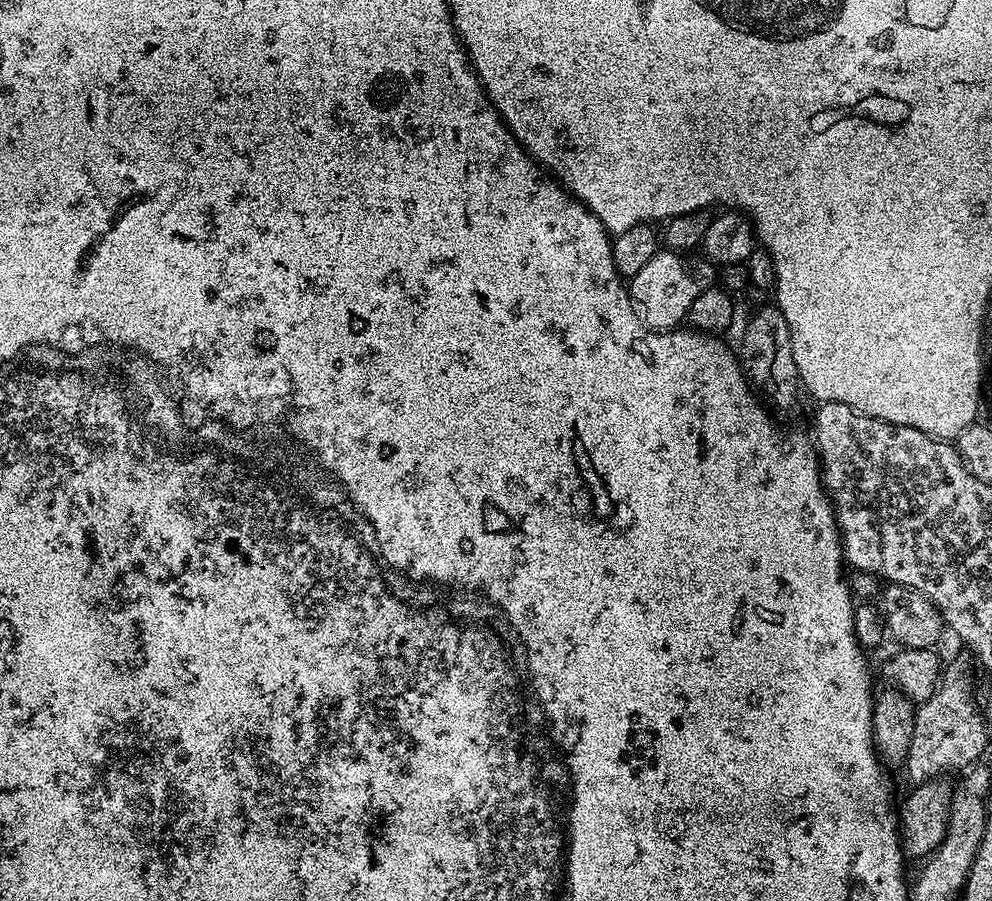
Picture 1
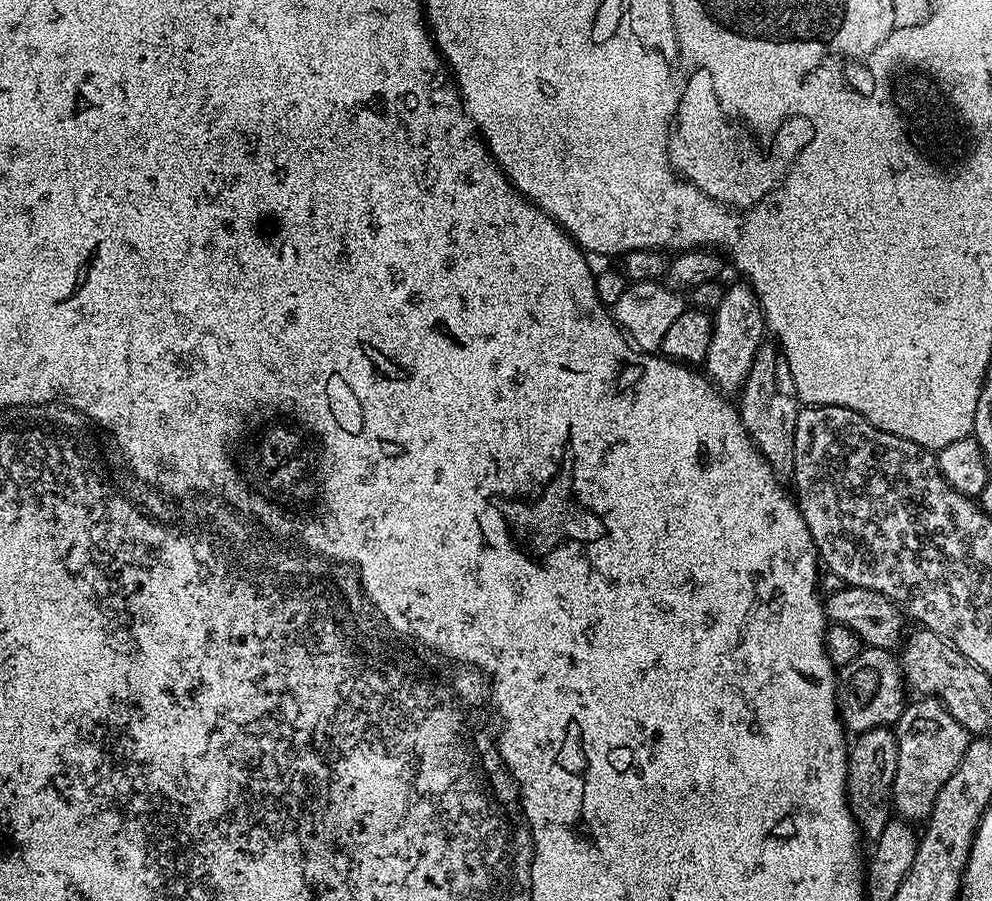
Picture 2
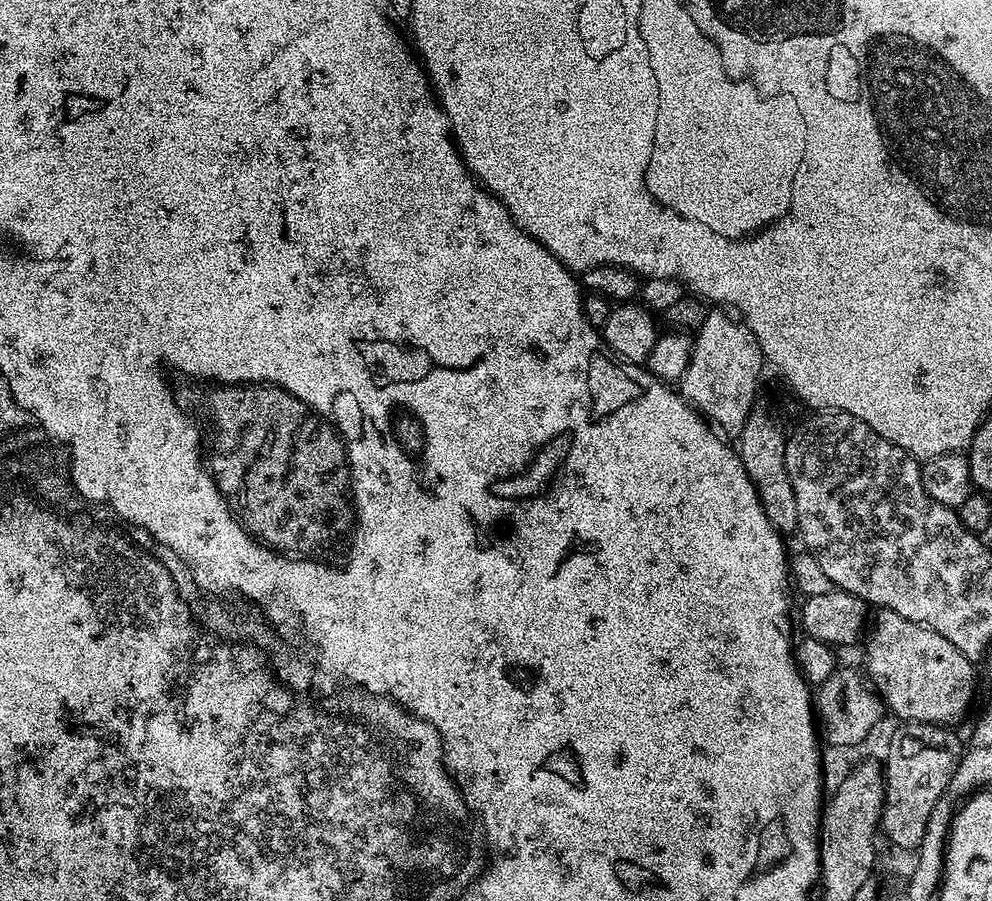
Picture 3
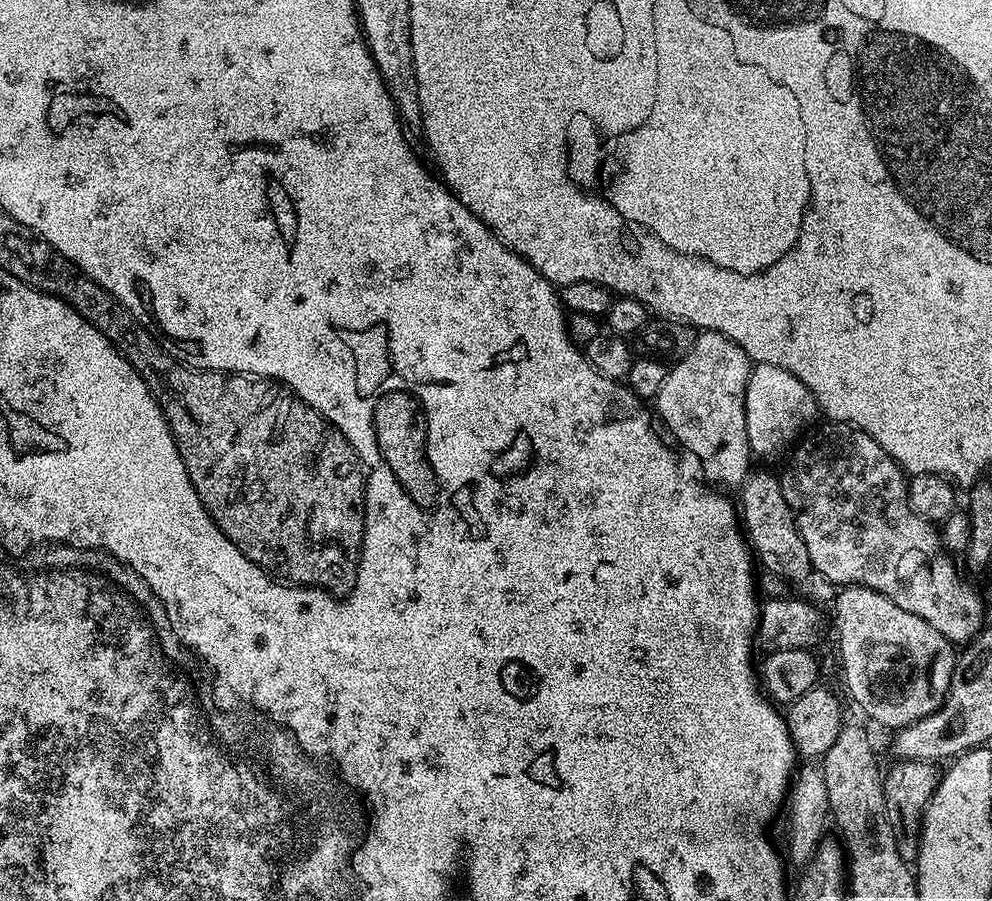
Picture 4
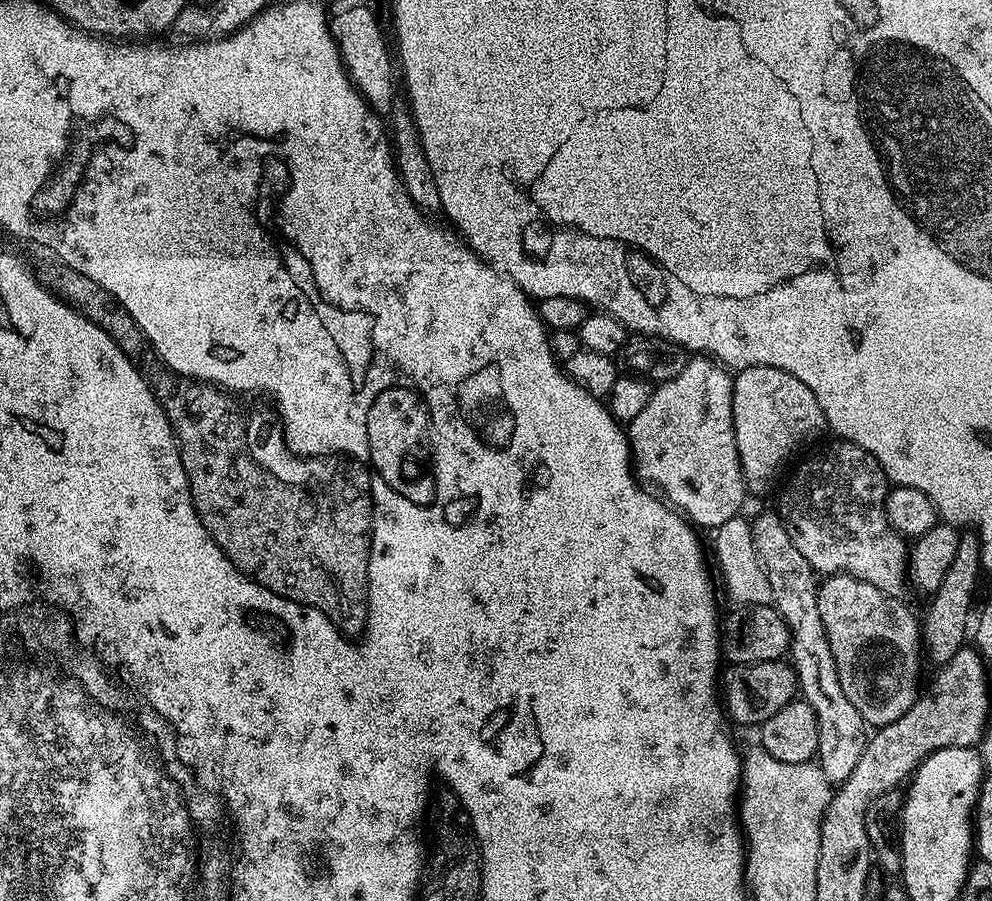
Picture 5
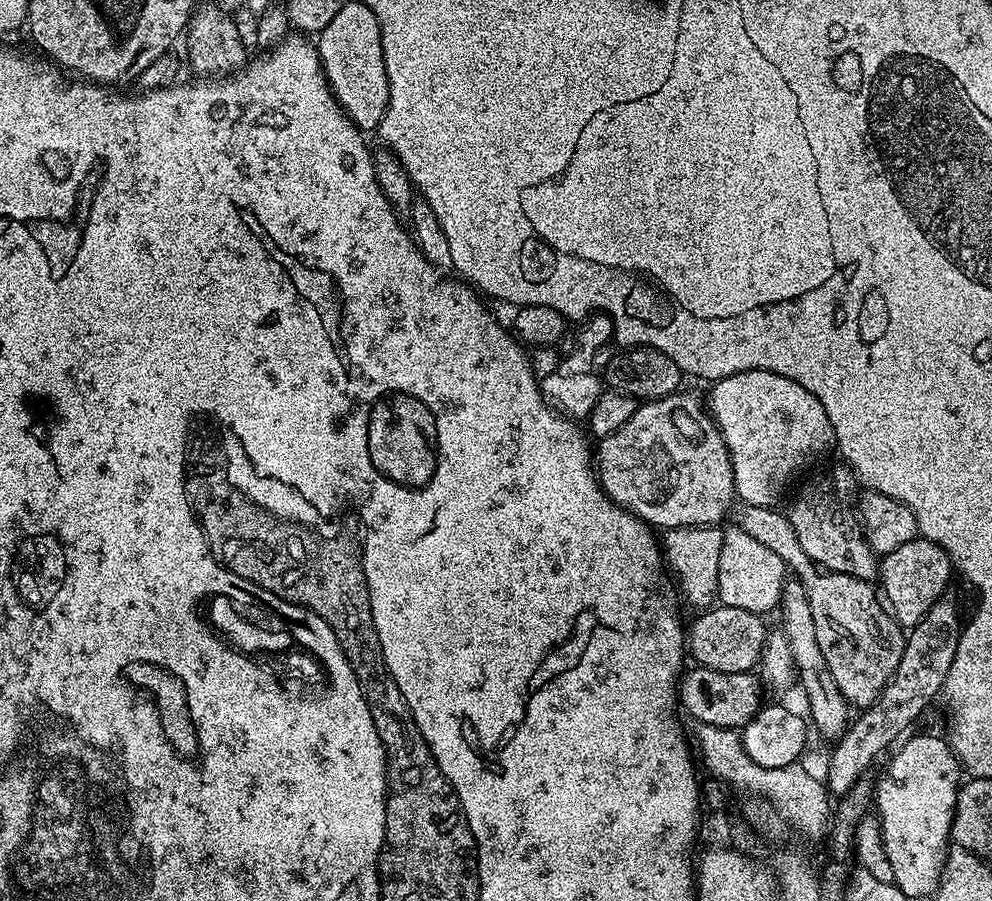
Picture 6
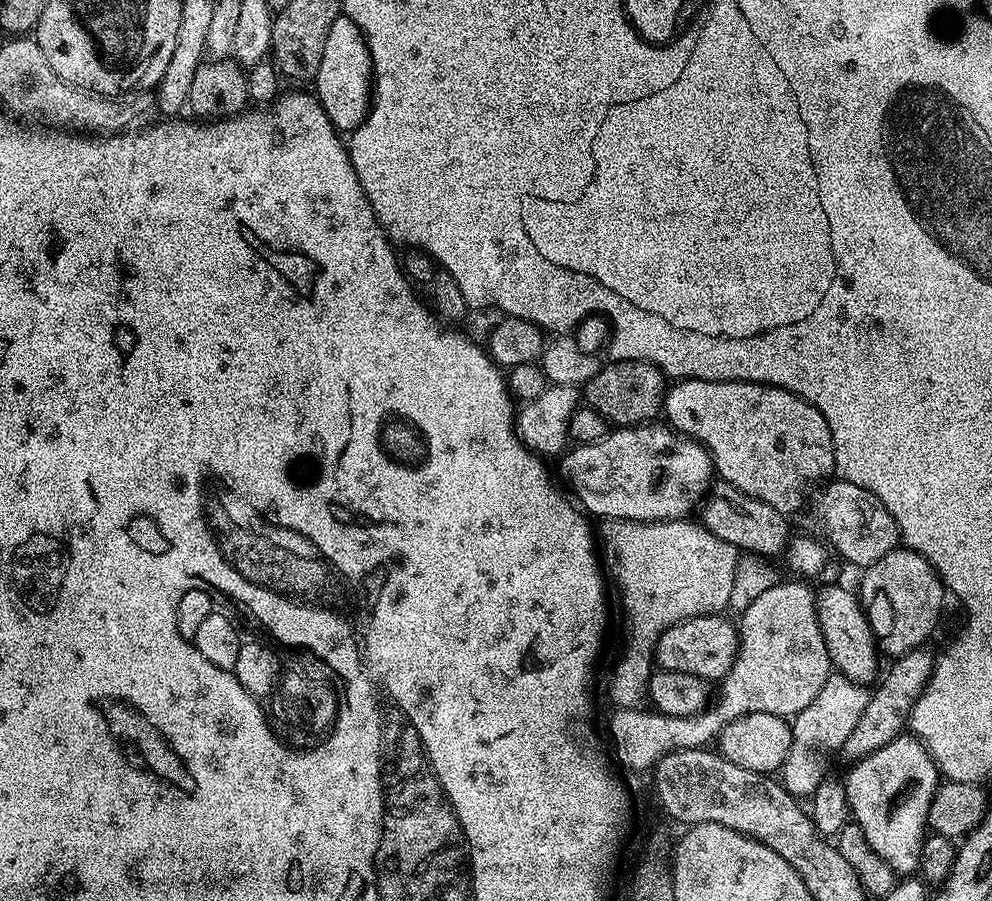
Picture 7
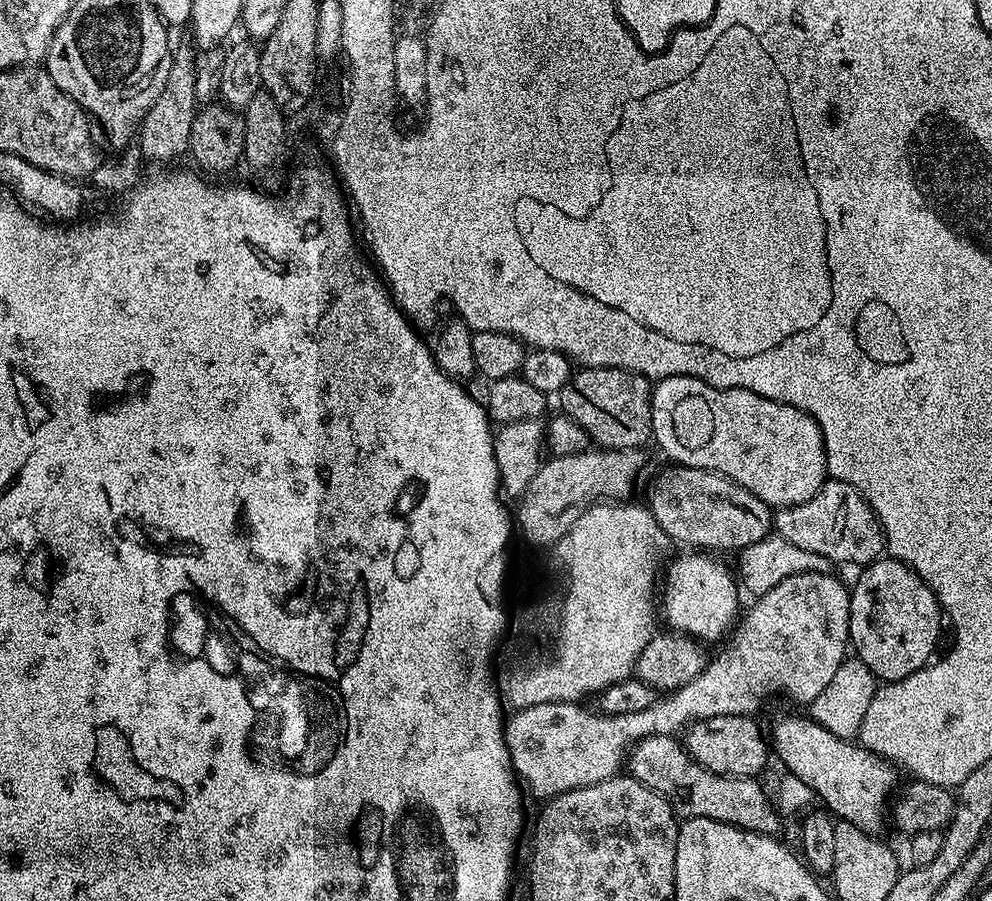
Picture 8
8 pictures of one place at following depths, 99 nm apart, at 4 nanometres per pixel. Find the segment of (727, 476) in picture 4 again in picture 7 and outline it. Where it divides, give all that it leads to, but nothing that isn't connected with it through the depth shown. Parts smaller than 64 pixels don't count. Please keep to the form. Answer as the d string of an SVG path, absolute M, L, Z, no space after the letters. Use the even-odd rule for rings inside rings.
M649 422L646 424L613 427L598 442L576 444L575 446L569 447L567 451L563 453L559 463L560 462L560 472L568 479L568 484L572 487L573 492L571 492L571 495L578 501L579 507L583 509L589 517L595 518L595 516L600 516L599 518L603 518L604 520L660 521L682 520L691 517L693 513L697 511L698 505L703 501L704 497L708 495L708 489L714 480L711 452L709 452L699 440L693 440L692 437L684 435L683 432L664 422Z

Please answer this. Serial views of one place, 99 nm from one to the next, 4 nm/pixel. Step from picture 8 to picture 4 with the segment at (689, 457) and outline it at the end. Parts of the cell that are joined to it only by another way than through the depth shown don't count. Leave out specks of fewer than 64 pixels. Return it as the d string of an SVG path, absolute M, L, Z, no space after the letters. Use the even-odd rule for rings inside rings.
M769 364L753 367L746 382L746 438L753 457L776 456L783 448L791 449L805 431L803 428L815 416L818 416L816 399L806 386L802 386L802 382L798 382L798 378L794 378L794 374L790 374L790 370Z

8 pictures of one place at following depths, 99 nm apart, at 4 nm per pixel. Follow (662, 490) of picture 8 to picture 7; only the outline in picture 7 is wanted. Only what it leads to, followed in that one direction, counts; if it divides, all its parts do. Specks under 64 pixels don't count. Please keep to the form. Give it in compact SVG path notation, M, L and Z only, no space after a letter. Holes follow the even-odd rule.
M723 482L713 483L709 487L708 495L704 497L699 509L698 520L711 534L730 542L730 545L738 548L741 553L751 554L756 558L776 555L779 557L790 539L789 517L785 513L774 510L774 506Z

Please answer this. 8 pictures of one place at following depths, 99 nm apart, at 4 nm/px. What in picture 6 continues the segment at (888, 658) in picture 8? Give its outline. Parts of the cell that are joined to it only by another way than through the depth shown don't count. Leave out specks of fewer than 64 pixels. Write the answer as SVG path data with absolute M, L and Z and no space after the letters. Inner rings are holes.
M923 538L906 542L906 546L898 546L898 550L887 553L878 564L878 584L883 599L905 630L913 628L928 613L930 606L934 606L934 602L947 593L944 591L948 588L951 576L954 576L954 569L946 550L940 544Z

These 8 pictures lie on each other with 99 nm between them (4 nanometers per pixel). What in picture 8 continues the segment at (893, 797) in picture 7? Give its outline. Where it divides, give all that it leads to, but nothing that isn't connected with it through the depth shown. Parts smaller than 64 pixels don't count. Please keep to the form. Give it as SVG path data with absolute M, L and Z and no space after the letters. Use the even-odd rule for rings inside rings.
M784 716L770 728L770 744L774 756L788 767L787 771L797 776L815 792L817 801L824 800L823 807L840 820L848 820L858 830L879 833L886 820L884 803L897 791L898 769L891 760L860 747L851 739L842 740L826 730L818 721L803 716Z

